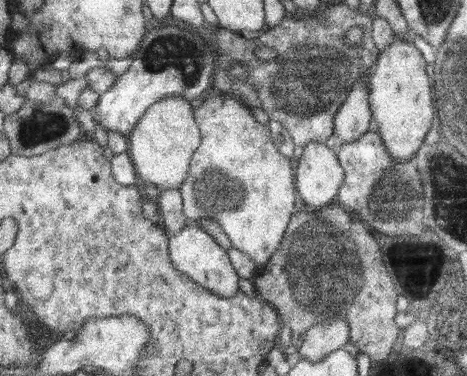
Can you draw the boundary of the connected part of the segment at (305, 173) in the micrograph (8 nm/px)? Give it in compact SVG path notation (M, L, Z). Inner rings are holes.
M311 142L304 147L297 167L303 206L332 206L346 179L346 169L338 153L323 142Z

